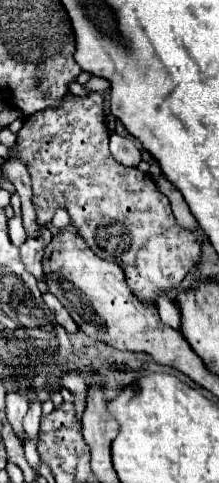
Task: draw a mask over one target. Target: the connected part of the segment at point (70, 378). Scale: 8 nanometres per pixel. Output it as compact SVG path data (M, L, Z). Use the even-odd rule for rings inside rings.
M64 371L62 373L62 385L68 391L72 391L72 393L80 395L82 399L86 399L86 381L82 379L82 375L78 375L78 371Z

